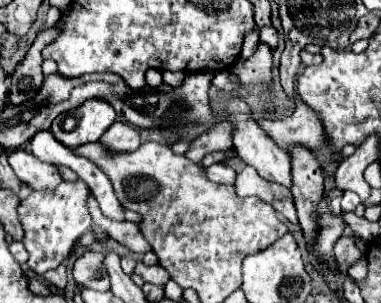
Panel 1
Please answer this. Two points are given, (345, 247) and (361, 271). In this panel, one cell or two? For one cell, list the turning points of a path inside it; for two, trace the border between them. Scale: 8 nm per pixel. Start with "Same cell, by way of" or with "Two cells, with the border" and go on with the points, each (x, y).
Two cells, with the border (347, 276), (347, 269), (349, 269), (349, 267), (353, 265), (353, 263), (356, 263), (359, 259), (361, 259), (363, 255)

